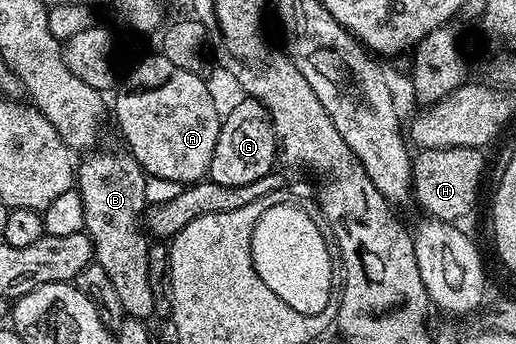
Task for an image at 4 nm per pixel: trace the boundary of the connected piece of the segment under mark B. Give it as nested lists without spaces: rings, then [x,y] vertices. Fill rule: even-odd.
[[[128,152],[113,153],[110,157],[89,157],[75,169],[75,188],[83,199],[85,216],[84,232],[93,242],[93,256],[96,264],[107,271],[112,286],[125,312],[125,317],[152,318],[153,304],[157,297],[147,275],[150,238],[143,228],[143,212],[147,207],[145,199],[145,178],[147,174]]]

